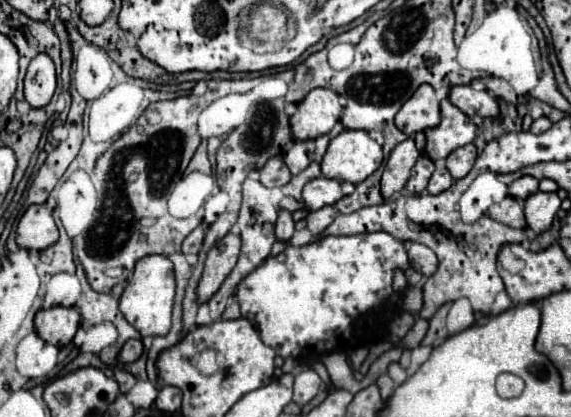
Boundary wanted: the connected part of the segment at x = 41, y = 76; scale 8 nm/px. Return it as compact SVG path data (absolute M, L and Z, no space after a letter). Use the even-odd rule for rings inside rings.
M37 55L25 75L25 99L31 107L45 107L57 87L55 65L49 55Z

